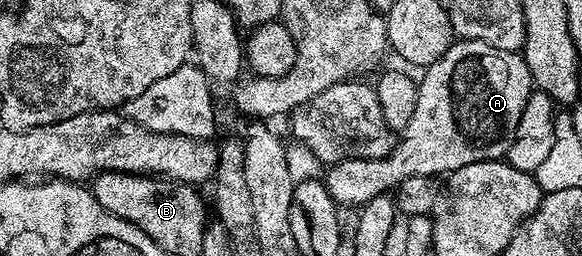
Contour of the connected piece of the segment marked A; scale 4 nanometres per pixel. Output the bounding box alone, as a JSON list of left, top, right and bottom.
[323,39,534,206]

